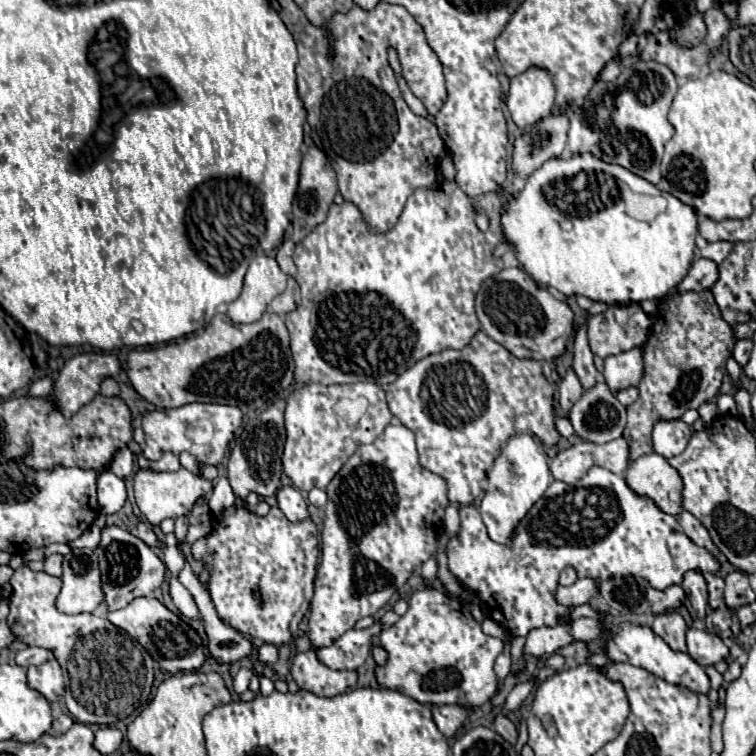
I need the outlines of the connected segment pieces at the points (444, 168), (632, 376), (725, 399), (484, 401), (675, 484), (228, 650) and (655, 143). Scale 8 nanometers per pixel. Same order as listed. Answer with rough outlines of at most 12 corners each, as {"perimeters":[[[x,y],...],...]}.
{"perimeters":[[[443,151],[441,173],[447,181],[455,179],[455,167],[451,157]],[[641,351],[605,359],[603,375],[613,393],[637,385]],[[719,395],[717,407],[723,415],[737,415],[733,395]],[[479,331],[385,385],[473,505],[511,437],[559,443],[545,361]],[[657,453],[635,459],[627,485],[663,513],[681,513],[681,477]],[[187,561],[179,581],[193,593],[207,649],[233,665],[255,653],[255,645],[219,619],[209,595]],[[655,61],[597,81],[571,151],[657,185],[677,81]]]}

